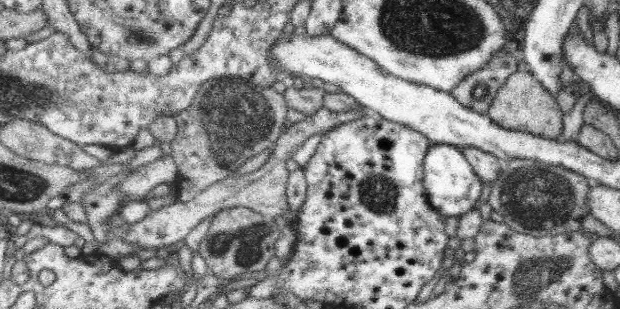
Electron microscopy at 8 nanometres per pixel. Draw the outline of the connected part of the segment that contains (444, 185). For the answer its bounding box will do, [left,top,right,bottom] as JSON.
[423,144,484,217]

